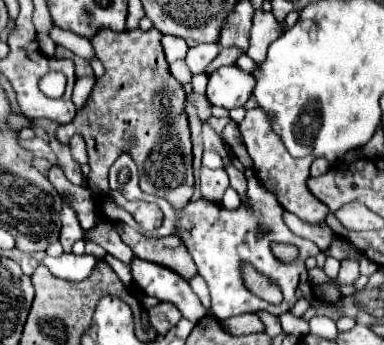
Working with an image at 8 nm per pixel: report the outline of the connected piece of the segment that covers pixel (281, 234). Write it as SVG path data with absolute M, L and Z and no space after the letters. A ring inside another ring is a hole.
M122 153L116 159L116 165L110 167L110 189L118 189L118 187L124 187L124 197L128 197L130 201L136 201L136 199L154 201L162 209L162 213L164 213L162 229L142 231L142 235L146 235L146 237L168 237L168 235L180 233L180 237L184 239L186 251L190 253L190 257L194 259L194 263L198 267L198 273L208 283L208 289L210 289L210 295L212 295L212 311L218 319L228 319L228 317L242 315L242 313L260 313L260 311L268 311L272 315L282 315L282 313L290 311L300 297L312 299L312 285L308 281L308 271L304 267L304 261L308 257L318 255L320 249L312 241L302 239L288 229L288 225L284 223L284 207L278 203L278 199L274 199L274 195L270 195L270 191L266 191L266 187L262 187L258 183L256 177L248 177L248 189L246 189L248 201L242 203L238 209L226 209L218 203L210 203L208 199L198 199L198 201L190 201L182 211L174 211L174 207L166 199L146 195L140 189L136 165L134 165L134 161L128 153ZM122 167L130 169L130 181L126 185L118 183L118 171ZM258 227L268 229L262 239L256 237ZM276 241L294 243L298 247L298 257L290 263L280 261L272 253L272 243L276 243ZM242 261L248 261L260 273L264 273L266 277L272 277L280 285L280 289L284 293L284 301L280 305L270 305L270 303L262 301L260 297L252 295L244 287L242 275L238 271Z

